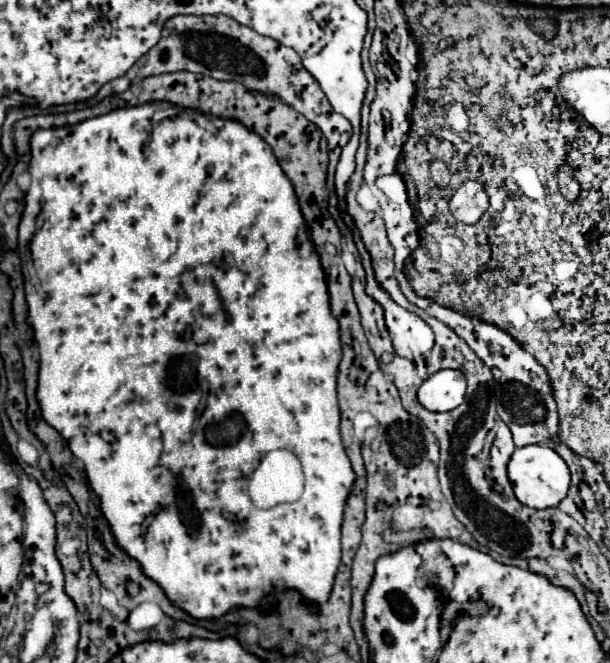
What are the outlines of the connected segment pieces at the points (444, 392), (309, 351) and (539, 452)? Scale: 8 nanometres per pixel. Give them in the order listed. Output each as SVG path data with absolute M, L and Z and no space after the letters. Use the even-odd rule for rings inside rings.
M441 369L419 387L419 403L429 411L451 411L465 399L465 375L455 369Z
M169 103L119 107L105 115L91 117L69 127L69 131L63 137L55 137L53 129L37 129L31 135L31 187L25 193L25 209L19 223L19 235L29 235L29 251L45 293L42 299L39 295L27 295L27 323L31 323L35 343L39 347L37 401L41 407L41 417L53 429L57 429L61 437L65 437L71 453L83 461L89 485L101 501L101 513L105 515L111 527L115 543L131 559L139 561L143 573L149 579L153 579L165 591L169 601L175 607L183 609L187 615L191 615L193 619L221 619L225 613L239 607L251 607L263 615L275 613L279 605L277 595L287 589L297 591L303 597L303 601L307 601L307 605L323 605L323 601L331 597L335 573L341 561L343 511L347 505L347 497L351 495L351 489L355 485L355 473L351 469L339 433L341 415L337 405L337 373L341 363L341 341L339 325L335 325L335 317L331 317L331 303L327 297L327 273L323 273L317 255L311 255L307 259L299 255L297 229L303 223L303 213L299 209L299 201L295 197L291 181L287 181L287 175L283 173L283 169L279 169L279 163L271 153L271 145L267 145L267 141L263 141L257 133L251 133L251 129L247 129L245 125L239 125L239 121L205 117L205 121L211 123L211 129L203 129L197 123L197 111L193 115L193 111L187 113L177 109L175 115L157 119L155 113L167 107ZM207 301L221 301L217 303L217 313L221 305L223 329L195 329L195 337L191 337L191 341L195 341L195 351L185 351L191 343L185 335L189 327L189 317L194 315L197 309L203 309L203 303ZM187 353L195 353L199 357L197 387L201 387L203 395L193 403L187 403L187 397L181 397L181 393L175 393L167 387L169 359ZM199 403L203 407L203 415L197 415ZM231 413L243 415L247 431L233 445L209 445L205 441L205 427L209 423L219 423L227 419ZM273 449L293 451L293 455L303 463L305 491L301 499L295 503L283 503L273 509L257 509L247 493L249 473L253 473L255 467L259 467L259 463L263 461L263 457Z
M527 445L527 447L517 449L509 461L507 471L513 483L515 497L523 505L533 507L533 509L557 507L567 497L567 491L571 485L571 473L563 457L557 455L551 447L543 447L543 445Z

